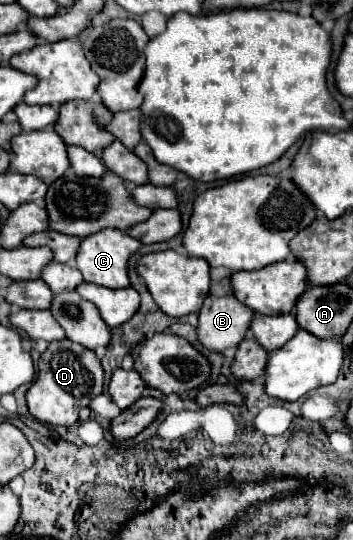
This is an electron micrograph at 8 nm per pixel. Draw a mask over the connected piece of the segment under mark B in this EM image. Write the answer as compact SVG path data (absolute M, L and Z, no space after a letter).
M226 276L212 284L198 318L200 318L200 324L198 324L200 342L214 352L224 352L226 348L238 346L244 340L244 336L248 334L248 328L250 328L250 320L254 318L254 312L250 312L250 308L246 308L246 304L242 304L234 296L234 292L230 288L230 276Z

